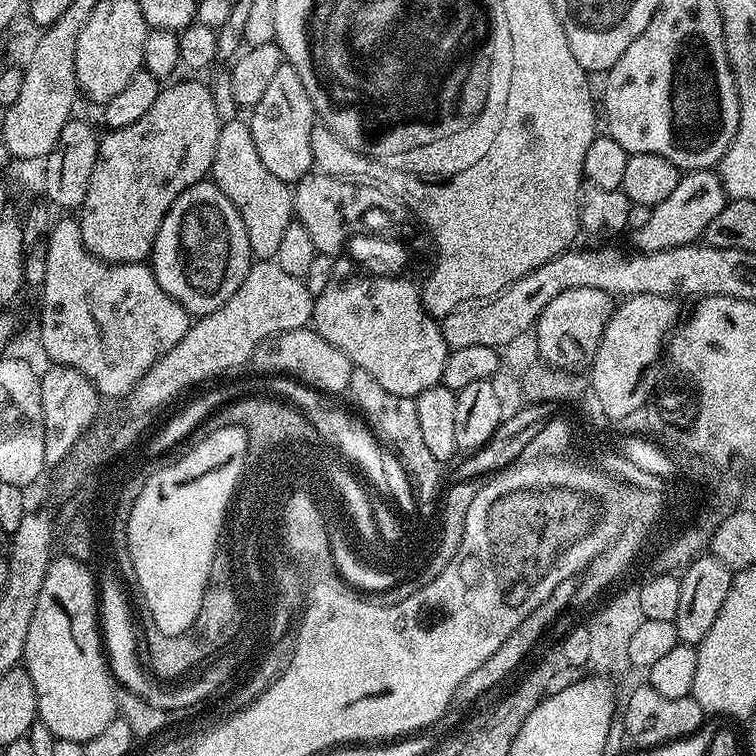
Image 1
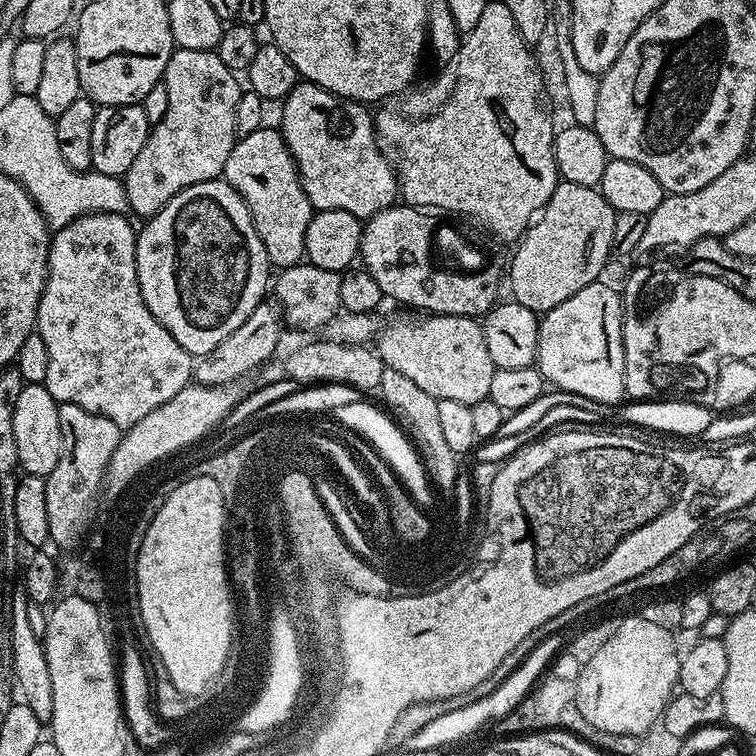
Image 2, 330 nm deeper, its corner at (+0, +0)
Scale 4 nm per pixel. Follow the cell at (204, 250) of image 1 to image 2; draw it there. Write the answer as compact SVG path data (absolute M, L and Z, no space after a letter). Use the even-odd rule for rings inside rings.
M217 178L198 182L194 186L186 186L186 190L182 190L177 196L170 198L170 202L166 202L164 209L156 216L151 217L145 224L148 225L144 229L142 227L139 229L136 238L136 269L138 270L142 298L146 302L146 306L150 306L150 314L154 314L154 318L158 318L158 322L162 322L162 326L166 326L166 330L170 330L170 334L174 334L174 342L178 342L178 346L182 346L194 358L207 356L210 350L214 350L214 346L218 346L218 342L230 338L230 334L234 334L234 330L238 330L238 326L242 326L242 322L246 322L246 318L250 318L250 314L265 299L264 291L267 288L269 291L270 288L268 255L254 230L250 210L244 199L223 178Z

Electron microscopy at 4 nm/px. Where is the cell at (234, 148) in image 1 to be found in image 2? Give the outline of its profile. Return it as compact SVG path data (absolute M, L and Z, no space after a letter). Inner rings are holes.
M261 126L237 139L230 158L226 158L223 179L244 199L254 222L254 230L273 269L283 270L304 260L306 226L310 226L313 206L302 190L294 158L279 127Z

